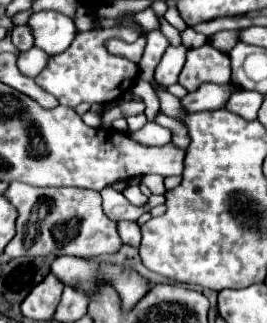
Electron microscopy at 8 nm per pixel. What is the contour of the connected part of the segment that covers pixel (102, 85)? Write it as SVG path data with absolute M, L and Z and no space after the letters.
M119 26L85 32L78 31L69 50L61 52L57 56L49 56L47 68L43 68L35 80L41 84L43 90L53 94L59 100L59 104L71 106L71 108L75 108L81 102L107 104L111 100L117 100L119 96L123 96L127 92L127 88L133 86L133 80L137 78L139 68L131 60L127 60L123 56L115 56L107 50L105 42L111 38L135 42L139 38L139 34L137 34L137 30L119 28Z

